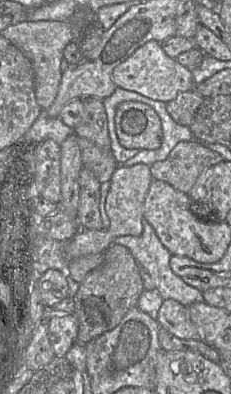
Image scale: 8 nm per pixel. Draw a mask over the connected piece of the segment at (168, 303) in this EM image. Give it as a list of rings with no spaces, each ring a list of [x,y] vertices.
[[[174,299],[163,300],[156,321],[180,339],[201,339],[201,333],[191,321],[187,306]]]

